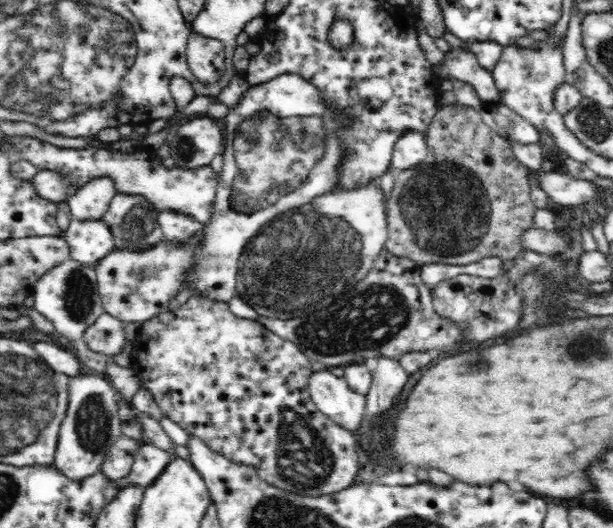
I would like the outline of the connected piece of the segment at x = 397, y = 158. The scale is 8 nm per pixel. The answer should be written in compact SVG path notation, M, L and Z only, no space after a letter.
M406 130L395 143L390 166L407 170L418 165L428 153L426 135L415 130Z

